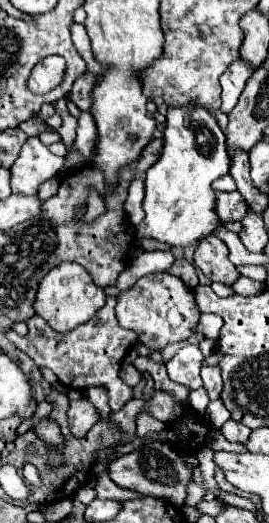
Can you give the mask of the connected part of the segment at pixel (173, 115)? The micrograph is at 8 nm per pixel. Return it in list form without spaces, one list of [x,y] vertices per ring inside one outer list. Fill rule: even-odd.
[[[197,104],[169,108],[161,156],[147,170],[143,200],[143,210],[147,216],[137,232],[171,246],[189,246],[211,234],[219,224],[219,218],[215,216],[215,192],[211,190],[211,184],[225,176],[229,166],[231,158],[227,156],[225,136],[213,112]]]

